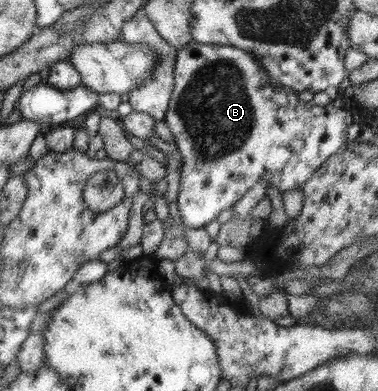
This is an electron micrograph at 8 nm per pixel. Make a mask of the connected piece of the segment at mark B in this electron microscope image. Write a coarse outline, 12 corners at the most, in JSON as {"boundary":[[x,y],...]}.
{"boundary":[[178,50],[164,121],[204,228],[257,182],[303,185],[351,112],[254,54]]}

